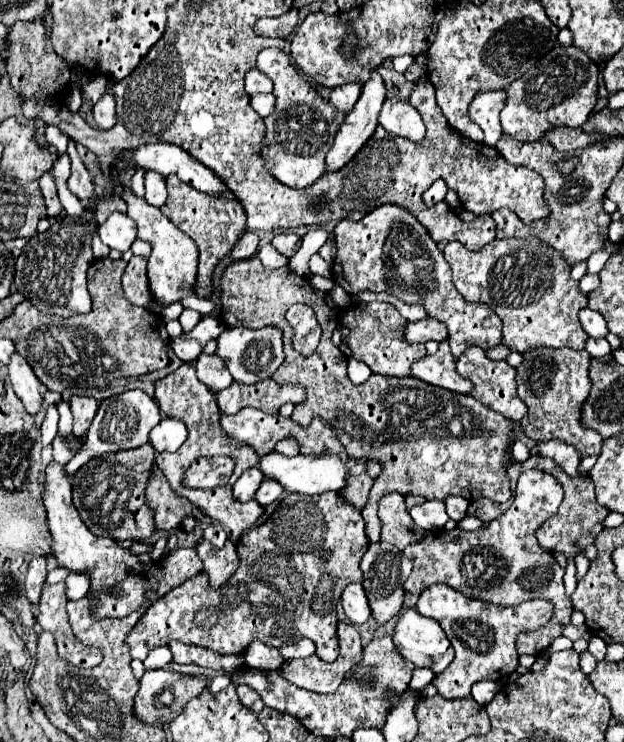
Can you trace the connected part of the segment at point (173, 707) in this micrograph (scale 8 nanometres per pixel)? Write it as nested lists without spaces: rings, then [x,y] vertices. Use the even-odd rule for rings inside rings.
[[[147,670],[141,678],[141,688],[135,694],[135,704],[133,704],[133,712],[141,722],[147,724],[167,724],[171,722],[175,716],[179,716],[179,712],[183,712],[185,704],[199,696],[201,690],[205,686],[209,686],[209,678],[201,678],[201,676],[189,676],[189,674],[179,674],[175,670]]]

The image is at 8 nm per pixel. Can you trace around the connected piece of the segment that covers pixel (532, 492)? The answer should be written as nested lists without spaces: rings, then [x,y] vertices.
[[[523,470],[515,488],[513,504],[503,516],[489,522],[487,528],[479,528],[475,532],[459,528],[439,534],[425,532],[421,542],[415,542],[403,550],[403,554],[413,562],[413,572],[405,582],[405,590],[411,594],[421,594],[423,588],[431,584],[447,584],[469,598],[497,606],[515,606],[523,600],[551,598],[551,620],[537,632],[519,634],[517,638],[519,654],[537,656],[553,642],[553,638],[561,634],[571,616],[571,600],[565,596],[563,586],[563,570],[555,556],[541,548],[535,538],[537,528],[557,512],[561,500],[563,488],[551,474],[541,470]]]

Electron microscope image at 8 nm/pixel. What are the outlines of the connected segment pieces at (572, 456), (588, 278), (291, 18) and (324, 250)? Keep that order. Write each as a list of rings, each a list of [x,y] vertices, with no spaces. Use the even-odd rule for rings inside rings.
[[[547,440],[547,442],[537,442],[535,448],[541,456],[547,456],[547,458],[555,460],[569,476],[579,476],[577,466],[581,462],[581,456],[573,446],[569,446],[565,442],[559,442],[559,440]]]
[[[585,274],[581,280],[579,280],[579,290],[583,294],[589,294],[591,290],[595,290],[599,286],[599,276],[597,274]]]
[[[291,8],[289,12],[277,16],[277,18],[261,18],[255,24],[255,32],[259,36],[271,36],[271,38],[283,38],[287,40],[297,28],[297,8]]]
[[[329,232],[329,240],[321,246],[319,254],[321,254],[321,258],[325,258],[329,264],[333,264],[333,258],[335,258],[335,254],[337,254],[337,250],[335,250],[335,236],[333,236],[333,232]]]

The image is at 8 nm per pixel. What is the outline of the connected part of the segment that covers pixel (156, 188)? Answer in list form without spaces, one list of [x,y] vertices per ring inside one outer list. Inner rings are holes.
[[[148,170],[148,175],[152,175],[152,193],[146,193],[145,198],[148,203],[160,208],[165,204],[168,196],[165,183],[166,178],[153,170]],[[150,194],[152,194],[152,198]]]

